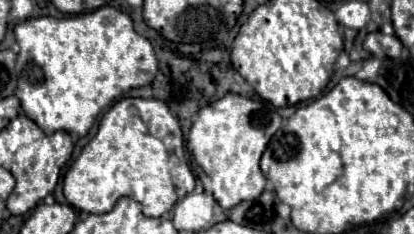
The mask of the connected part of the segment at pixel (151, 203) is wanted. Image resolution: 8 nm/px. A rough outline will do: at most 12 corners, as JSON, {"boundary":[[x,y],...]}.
{"boundary":[[119,99],[69,167],[69,205],[161,217],[195,189],[161,99]]}

